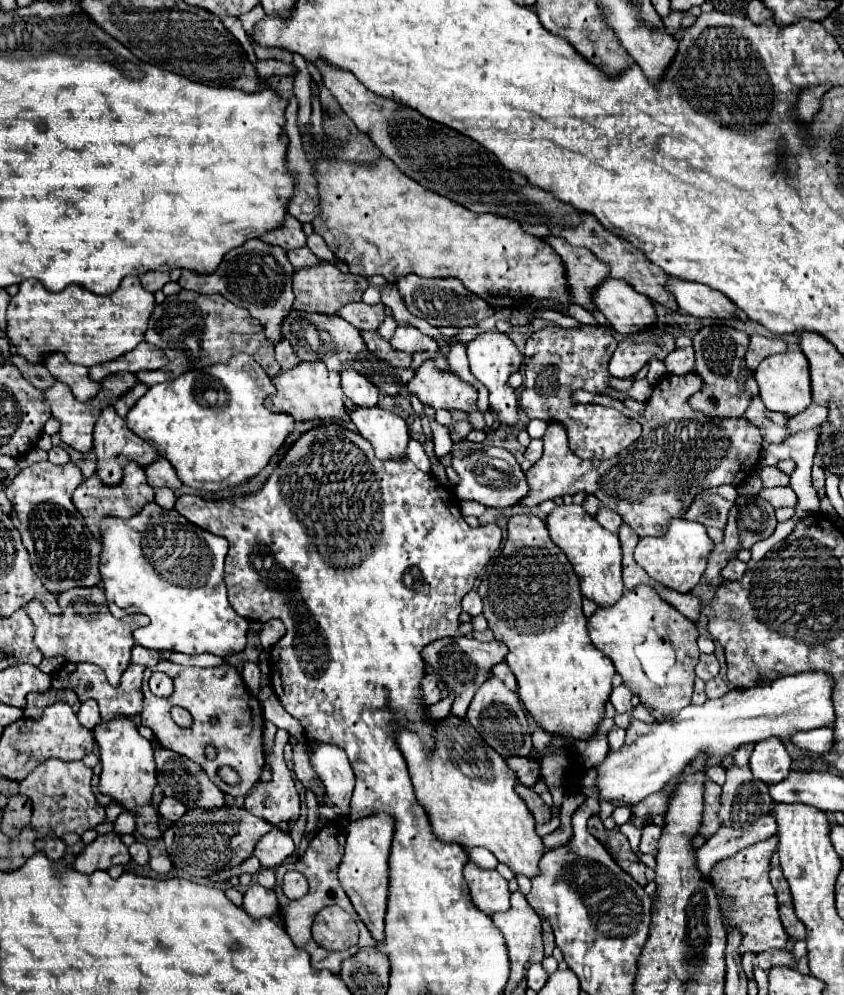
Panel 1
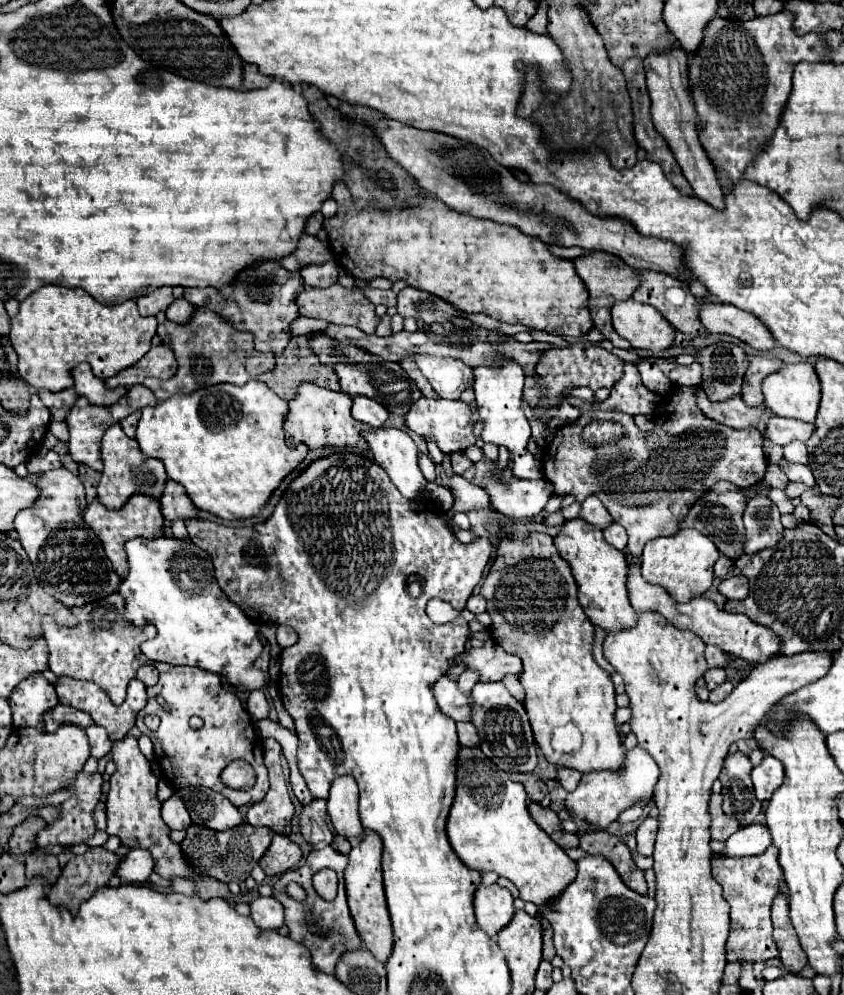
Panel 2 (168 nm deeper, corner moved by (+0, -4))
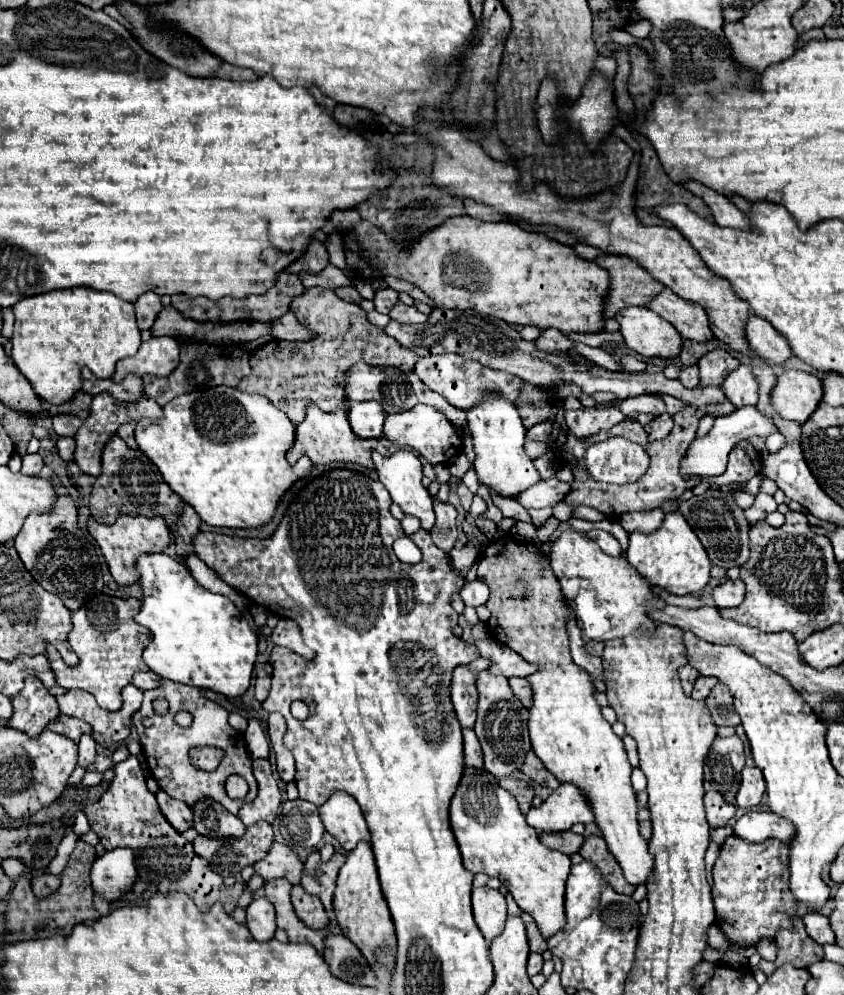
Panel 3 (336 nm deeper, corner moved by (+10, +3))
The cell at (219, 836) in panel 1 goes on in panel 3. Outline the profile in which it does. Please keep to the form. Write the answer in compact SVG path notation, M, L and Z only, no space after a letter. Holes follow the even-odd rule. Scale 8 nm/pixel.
M258 822L246 828L242 838L214 840L198 836L194 840L194 850L210 862L210 868L220 876L236 876L242 868L256 864L268 854L274 844L274 830L268 822Z

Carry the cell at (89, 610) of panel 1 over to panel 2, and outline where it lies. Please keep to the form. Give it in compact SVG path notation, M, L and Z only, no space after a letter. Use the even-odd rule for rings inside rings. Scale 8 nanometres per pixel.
M112 593L94 605L72 607L72 611L80 619L76 627L60 627L50 615L42 619L42 633L50 649L50 671L56 675L70 675L74 679L92 679L108 691L112 703L122 703L126 699L128 681L136 675L136 669L150 663L150 659L140 651L140 643L154 637L152 625L136 627L124 621L124 599L118 593Z

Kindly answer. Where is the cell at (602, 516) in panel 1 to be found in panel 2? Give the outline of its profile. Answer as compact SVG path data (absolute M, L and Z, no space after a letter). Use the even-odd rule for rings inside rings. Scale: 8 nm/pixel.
M612 523L612 525L608 525L608 527L604 529L604 539L606 539L610 545L614 545L616 549L624 551L626 541L628 541L628 535L626 535L624 527L620 527L618 523Z

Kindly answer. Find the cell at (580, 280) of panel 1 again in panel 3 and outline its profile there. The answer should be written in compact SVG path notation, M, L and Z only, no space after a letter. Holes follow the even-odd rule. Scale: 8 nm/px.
M600 256L596 262L610 272L610 292L606 298L606 318L618 314L618 310L628 306L648 308L648 302L666 288L634 260L626 256Z

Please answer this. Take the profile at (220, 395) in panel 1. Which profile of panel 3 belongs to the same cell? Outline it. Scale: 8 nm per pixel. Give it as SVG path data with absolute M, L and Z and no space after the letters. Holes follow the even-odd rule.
M218 386L218 388L210 388L210 390L202 390L202 392L190 392L190 394L182 394L178 398L174 398L172 402L168 402L164 408L164 418L160 420L150 420L150 418L142 418L136 424L136 442L140 446L140 450L158 466L164 482L186 502L190 504L196 514L202 518L202 522L206 522L208 526L216 526L216 528L260 528L264 524L268 524L276 512L278 502L282 500L282 496L302 478L310 476L312 470L312 462L310 458L302 456L294 466L288 464L286 460L286 452L294 446L294 424L288 420L288 416L284 412L280 412L278 408L274 408L270 404L268 398L260 396L260 394L246 394L240 392L236 388L228 388L228 386Z

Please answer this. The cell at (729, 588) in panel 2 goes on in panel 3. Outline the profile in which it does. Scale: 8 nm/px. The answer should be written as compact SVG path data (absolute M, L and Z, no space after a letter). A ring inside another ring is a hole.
M726 580L724 584L714 588L714 600L718 608L738 608L744 600L744 584L742 580Z

